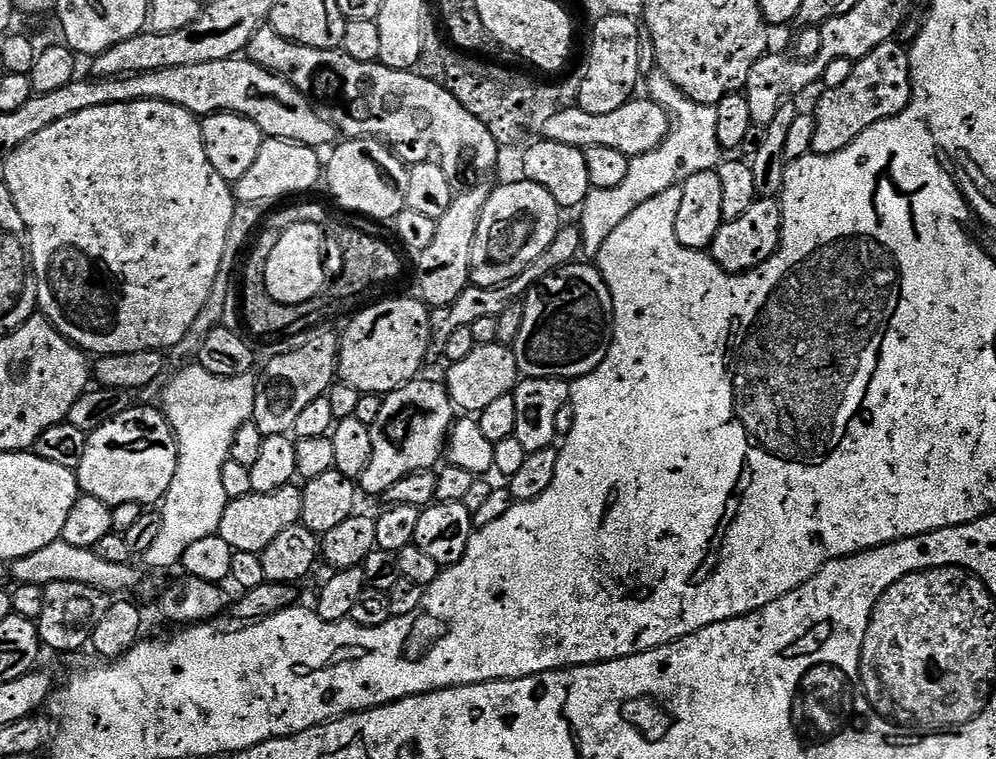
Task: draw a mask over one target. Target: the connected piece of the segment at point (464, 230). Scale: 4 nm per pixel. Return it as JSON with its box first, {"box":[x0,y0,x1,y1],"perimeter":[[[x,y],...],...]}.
{"box":[415,182,493,309],"perimeter":[[[488,182],[473,183],[453,195],[446,214],[442,214],[442,218],[436,221],[431,245],[415,257],[417,288],[415,291],[429,309],[450,306],[450,302],[454,302],[454,298],[458,298],[462,290],[470,287],[474,234],[478,234],[480,215],[493,189],[491,183],[484,183]]]}

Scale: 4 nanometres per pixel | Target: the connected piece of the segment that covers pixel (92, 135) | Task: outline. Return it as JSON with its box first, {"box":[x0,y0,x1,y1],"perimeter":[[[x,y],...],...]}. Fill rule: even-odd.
{"box":[2,100,238,358],"perimeter":[[[139,100],[138,102],[130,102],[129,104],[98,106],[94,110],[82,110],[82,114],[70,114],[70,118],[62,118],[62,122],[54,122],[54,126],[46,126],[46,130],[38,130],[38,134],[34,134],[34,138],[22,142],[22,146],[15,148],[9,154],[8,159],[3,161],[2,168],[4,168],[4,176],[2,176],[2,182],[7,186],[14,206],[18,206],[18,214],[22,214],[32,272],[36,275],[36,302],[39,311],[71,344],[76,344],[89,354],[95,354],[97,352],[95,355],[103,358],[113,356],[114,354],[141,352],[142,350],[169,350],[182,340],[188,329],[190,329],[190,326],[194,324],[194,320],[198,316],[199,311],[206,306],[207,299],[210,298],[211,287],[214,286],[214,280],[218,276],[219,267],[223,260],[223,251],[226,248],[230,220],[234,216],[238,201],[234,195],[233,185],[229,181],[224,180],[222,174],[218,174],[218,170],[214,170],[214,166],[210,166],[210,158],[206,158],[206,146],[204,145],[200,126],[201,121],[193,116],[192,113],[182,110],[173,104],[167,104],[166,102]]]}

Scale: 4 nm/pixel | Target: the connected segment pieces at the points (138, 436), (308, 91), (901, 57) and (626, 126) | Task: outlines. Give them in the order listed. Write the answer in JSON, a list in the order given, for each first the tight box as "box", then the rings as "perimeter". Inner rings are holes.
[{"box":[74,406,178,506],"perimeter":[[[139,406],[126,409],[118,418],[110,418],[106,426],[91,432],[86,455],[74,469],[83,495],[102,498],[113,506],[122,502],[159,505],[170,490],[177,470],[178,442],[170,422],[159,407]]]},{"box":[246,26,501,186],"perimeter":[[[271,26],[259,28],[254,38],[250,38],[246,56],[258,66],[270,70],[270,74],[286,78],[286,82],[290,82],[309,100],[325,100],[328,103],[327,115],[345,137],[378,140],[388,145],[392,153],[408,166],[427,164],[434,157],[435,163],[446,170],[446,178],[450,178],[453,186],[464,186],[487,177],[484,175],[495,166],[500,156],[501,145],[485,124],[478,122],[478,118],[474,118],[474,114],[470,114],[470,110],[466,110],[466,106],[462,106],[462,102],[458,102],[450,90],[438,86],[438,82],[430,82],[430,78],[422,78],[419,71],[403,72],[379,62],[357,62],[340,48],[318,50],[314,46],[295,44],[282,38],[282,34]]]},{"box":[812,38,912,155],"perimeter":[[[893,38],[882,42],[882,46],[878,46],[870,54],[866,54],[862,59],[853,63],[850,78],[846,78],[846,82],[842,82],[842,86],[824,88],[821,91],[820,101],[817,102],[816,109],[814,109],[816,121],[814,122],[812,152],[815,155],[838,154],[838,150],[850,146],[850,142],[854,142],[854,138],[858,138],[858,134],[862,134],[862,130],[874,126],[874,122],[882,122],[887,116],[893,116],[906,110],[906,106],[912,101],[909,49],[905,45],[903,48],[898,41],[899,39]]]},{"box":[538,98,670,158],"perimeter":[[[633,98],[610,114],[586,114],[586,110],[578,106],[558,110],[558,114],[547,119],[538,132],[543,139],[562,142],[562,146],[574,146],[581,150],[590,146],[610,146],[614,150],[622,150],[622,154],[631,158],[657,148],[668,137],[670,129],[670,114],[661,104],[655,104],[647,98]]]}]

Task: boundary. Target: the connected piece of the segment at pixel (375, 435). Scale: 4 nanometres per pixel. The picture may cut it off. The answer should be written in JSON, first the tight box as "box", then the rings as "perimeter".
{"box":[358,378,454,498],"perimeter":[[[417,378],[401,388],[395,388],[393,392],[387,393],[382,399],[382,410],[378,410],[378,418],[374,418],[371,424],[372,441],[374,450],[370,454],[370,466],[360,476],[358,488],[361,493],[369,492],[376,498],[383,497],[384,491],[394,482],[406,478],[415,472],[427,472],[435,469],[441,463],[446,452],[448,434],[454,423],[454,405],[448,396],[448,389],[443,383],[436,380],[424,380]]]}

